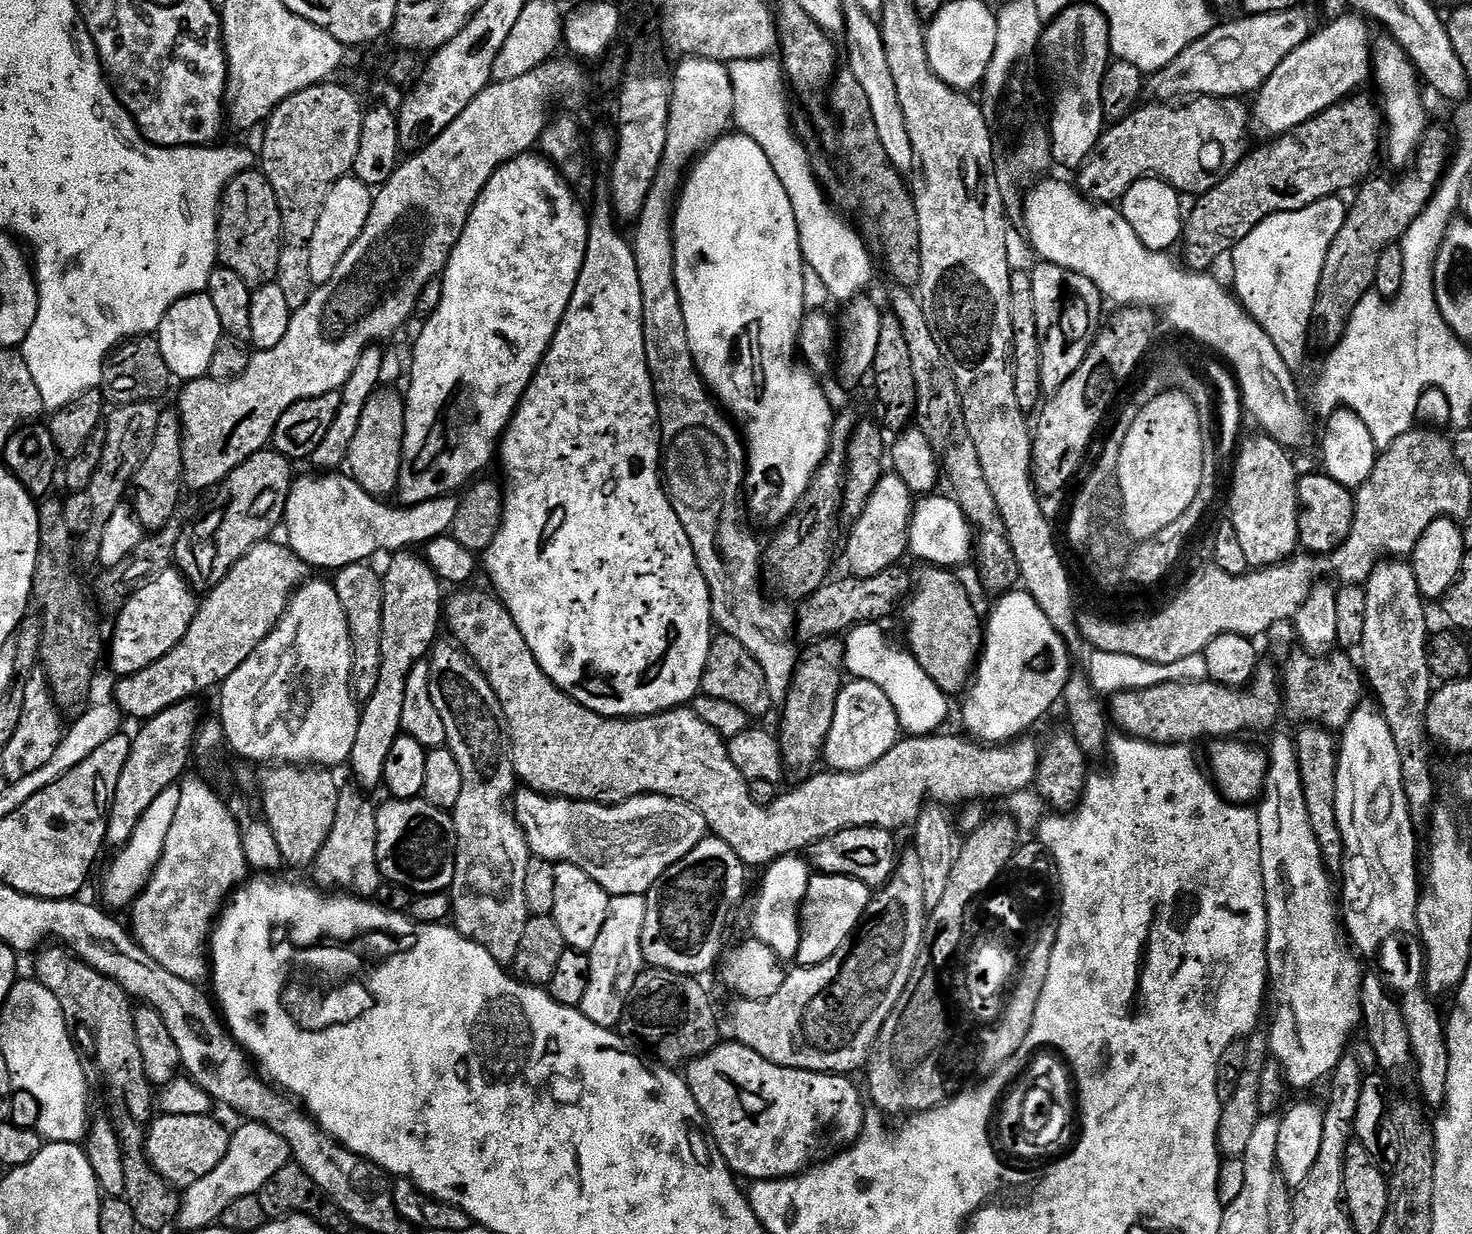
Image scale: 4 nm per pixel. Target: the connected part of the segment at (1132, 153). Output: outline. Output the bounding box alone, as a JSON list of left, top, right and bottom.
[1074,96,1250,205]

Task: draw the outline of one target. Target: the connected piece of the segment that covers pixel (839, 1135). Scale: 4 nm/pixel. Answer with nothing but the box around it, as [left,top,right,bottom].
[686,1042,864,1182]

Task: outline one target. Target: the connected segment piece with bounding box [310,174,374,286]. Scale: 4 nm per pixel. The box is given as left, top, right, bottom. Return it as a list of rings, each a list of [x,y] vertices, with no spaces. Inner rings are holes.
[[[354,174],[343,176],[332,187],[322,206],[322,214],[318,218],[318,226],[315,227],[314,238],[310,244],[310,275],[313,278],[313,285],[328,284],[334,278],[342,258],[362,234],[370,218],[373,201],[373,189]]]

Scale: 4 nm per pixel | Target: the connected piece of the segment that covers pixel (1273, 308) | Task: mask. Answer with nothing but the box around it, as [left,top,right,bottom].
[1230,199,1348,368]

